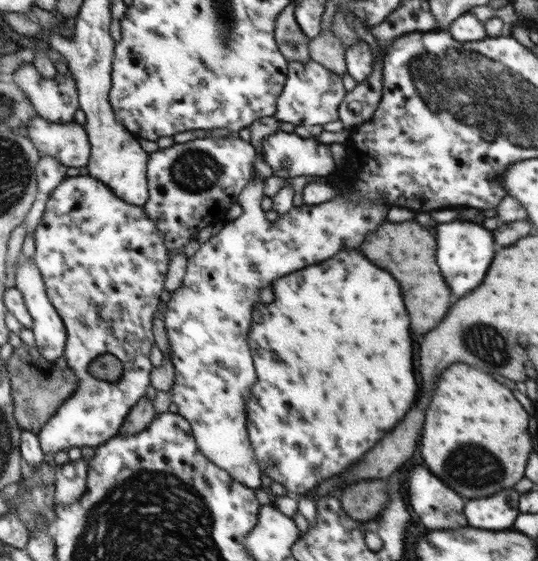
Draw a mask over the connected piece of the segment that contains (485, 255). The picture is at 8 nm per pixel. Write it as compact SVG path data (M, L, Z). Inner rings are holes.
M446 222L440 224L436 230L436 240L438 240L438 266L448 280L448 286L452 290L452 304L466 296L470 290L480 286L480 280L484 280L488 266L494 258L496 244L492 238L492 232L480 224L472 222Z

